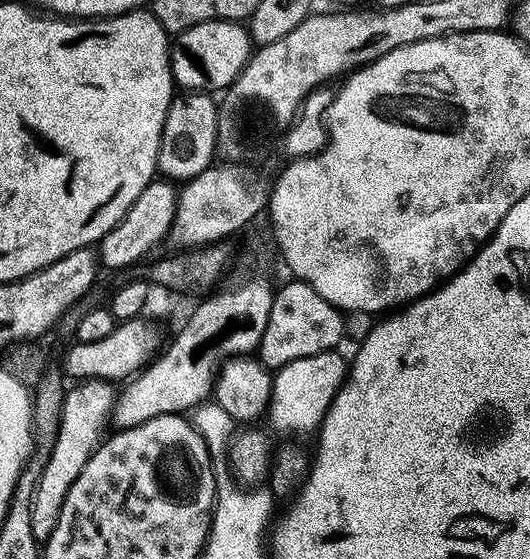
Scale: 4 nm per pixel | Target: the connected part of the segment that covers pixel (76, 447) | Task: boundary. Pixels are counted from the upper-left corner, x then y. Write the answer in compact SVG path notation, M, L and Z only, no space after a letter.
M87 378L73 385L67 390L65 402L62 404L58 434L50 446L49 453L51 453L48 459L43 462L41 478L38 480L30 510L30 520L35 524L33 537L42 543L51 537L55 529L49 521L59 521L59 513L63 505L59 497L66 497L63 489L70 489L66 482L74 482L79 477L91 454L101 444L105 436L106 423L109 424L116 400L115 386L104 379Z

